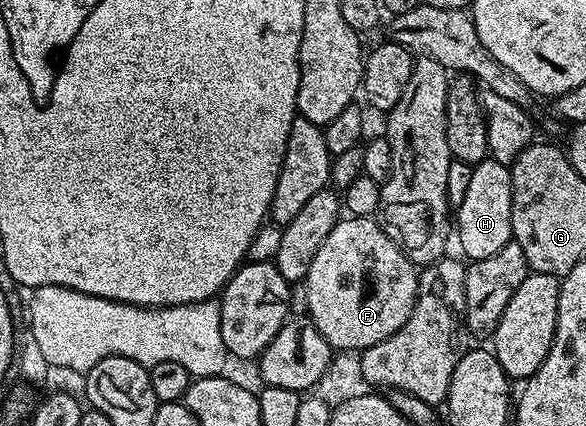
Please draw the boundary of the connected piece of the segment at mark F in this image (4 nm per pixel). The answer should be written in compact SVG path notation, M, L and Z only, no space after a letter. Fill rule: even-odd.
M340 217L309 264L306 317L325 336L332 351L368 350L409 320L419 295L420 277L417 267L374 217Z

